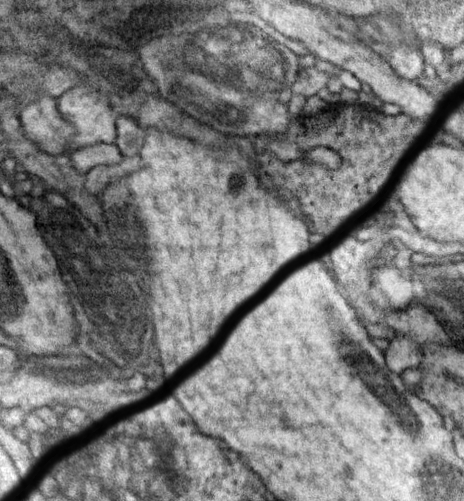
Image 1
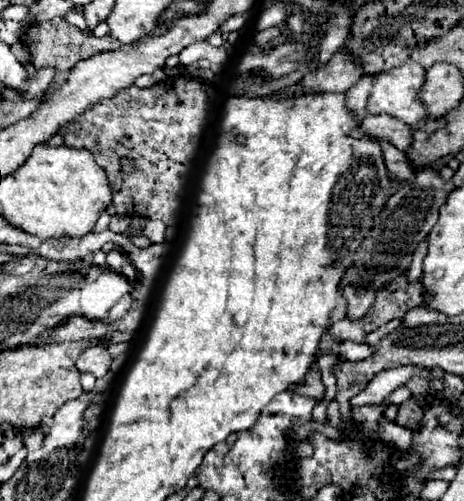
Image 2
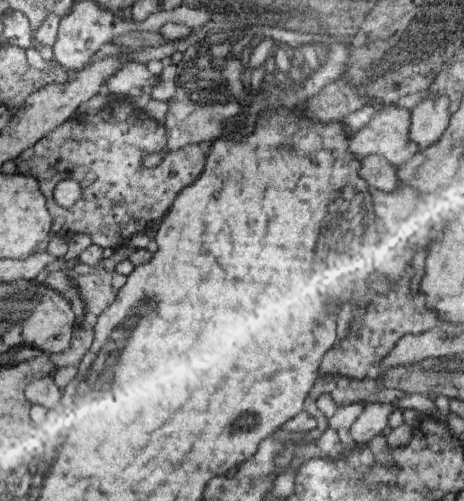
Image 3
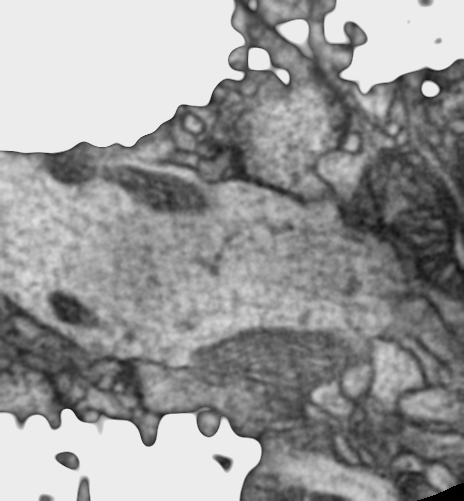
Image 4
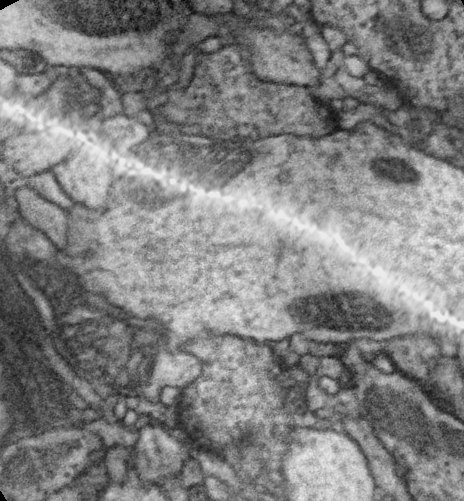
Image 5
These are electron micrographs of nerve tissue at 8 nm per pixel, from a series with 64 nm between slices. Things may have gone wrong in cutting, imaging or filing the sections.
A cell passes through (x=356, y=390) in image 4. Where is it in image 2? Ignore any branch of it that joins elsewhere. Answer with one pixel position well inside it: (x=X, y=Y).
(x=388, y=129)

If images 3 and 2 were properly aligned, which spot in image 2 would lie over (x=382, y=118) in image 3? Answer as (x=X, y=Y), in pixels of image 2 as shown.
(x=398, y=77)

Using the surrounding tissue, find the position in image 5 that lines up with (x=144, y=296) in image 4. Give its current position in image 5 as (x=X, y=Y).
(x=328, y=199)

